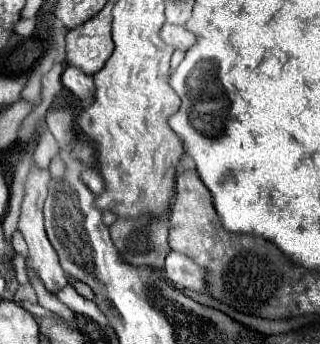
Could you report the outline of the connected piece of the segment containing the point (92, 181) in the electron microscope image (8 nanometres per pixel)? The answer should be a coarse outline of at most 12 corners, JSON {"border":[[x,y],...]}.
{"border":[[98,169],[84,171],[84,183],[94,195],[104,191],[104,179]]}

